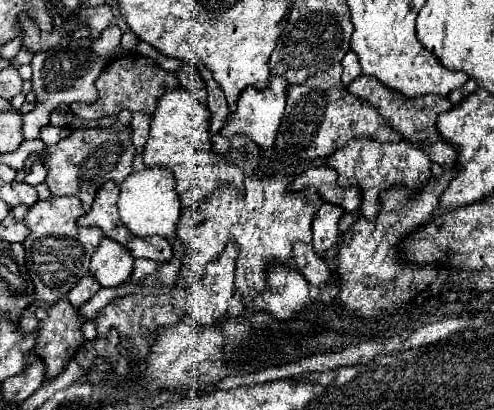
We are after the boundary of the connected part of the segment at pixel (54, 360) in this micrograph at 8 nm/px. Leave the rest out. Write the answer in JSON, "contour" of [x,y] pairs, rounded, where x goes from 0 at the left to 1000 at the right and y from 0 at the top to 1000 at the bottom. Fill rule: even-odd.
{"contour":[[[136,727],[111,737],[111,741],[63,741],[59,751],[51,751],[47,771],[43,771],[43,800],[47,810],[67,810],[79,805],[79,839],[71,839],[71,859],[75,868],[87,873],[91,883],[91,917],[95,922],[111,922],[132,888],[140,883],[140,873],[152,863],[152,854],[160,849],[160,839],[172,834],[168,824],[168,766],[160,751],[144,746],[144,737]]]}

